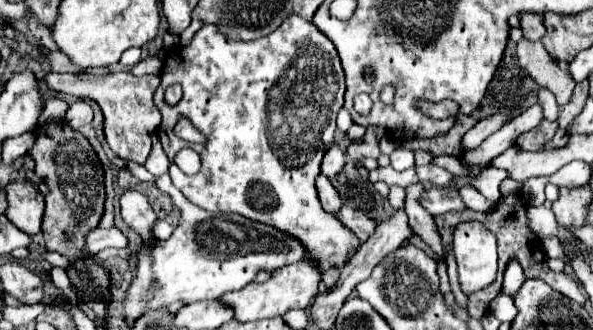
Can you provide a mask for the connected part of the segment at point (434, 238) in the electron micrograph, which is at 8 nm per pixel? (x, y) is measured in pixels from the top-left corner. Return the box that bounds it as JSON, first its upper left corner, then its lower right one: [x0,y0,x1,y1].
[405,182,445,262]

